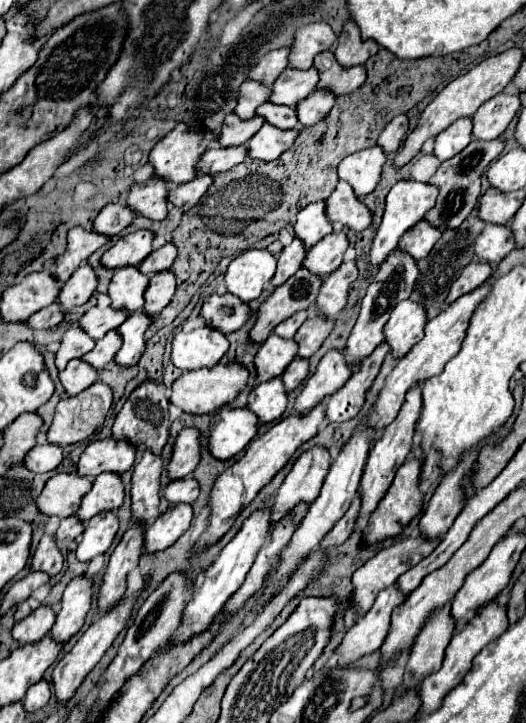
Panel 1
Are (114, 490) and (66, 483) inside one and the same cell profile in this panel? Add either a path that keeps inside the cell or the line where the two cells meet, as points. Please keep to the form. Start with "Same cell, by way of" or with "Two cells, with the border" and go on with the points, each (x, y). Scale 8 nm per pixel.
Two cells, with the border (75, 515), (76, 510), (78, 510), (78, 508), (80, 507), (81, 499), (90, 491), (90, 488), (92, 488), (93, 486), (92, 480)

